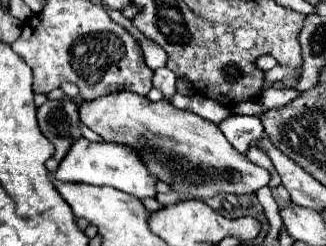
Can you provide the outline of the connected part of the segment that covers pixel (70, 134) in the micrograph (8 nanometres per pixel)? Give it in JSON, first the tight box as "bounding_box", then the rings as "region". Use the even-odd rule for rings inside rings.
{"bounding_box":[38,101,80,173],"region":[[[46,101],[38,107],[38,125],[42,135],[54,145],[54,155],[46,161],[46,169],[54,173],[68,153],[70,145],[80,139],[78,107],[70,101]]]}

